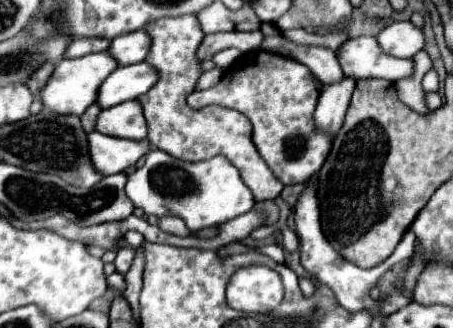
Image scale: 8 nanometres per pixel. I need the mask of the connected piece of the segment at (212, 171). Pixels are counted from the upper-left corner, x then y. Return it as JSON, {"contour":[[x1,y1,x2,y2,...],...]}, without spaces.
{"contour":[[152,150,142,168,134,170,126,182,126,196,144,216,178,216,192,232,220,226,254,208,252,190,242,182,240,172,224,156,200,162,182,162,162,150]]}

